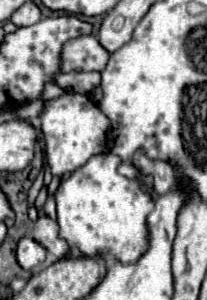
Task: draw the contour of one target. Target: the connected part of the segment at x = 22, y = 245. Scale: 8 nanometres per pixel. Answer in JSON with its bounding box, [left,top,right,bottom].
[16,237,46,271]

